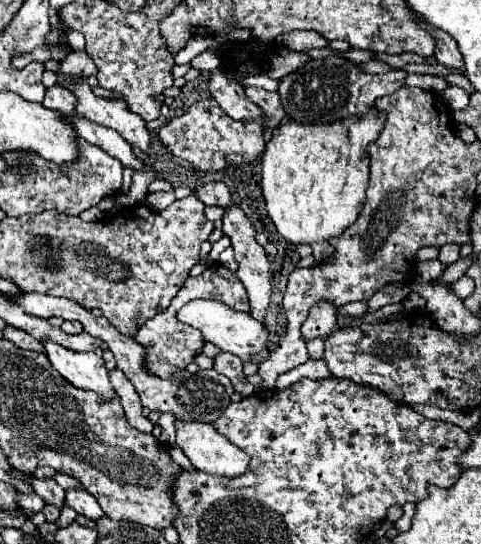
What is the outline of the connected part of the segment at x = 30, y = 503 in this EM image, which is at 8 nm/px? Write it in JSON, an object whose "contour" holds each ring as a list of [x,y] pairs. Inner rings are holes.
{"contour":[[[19,492],[19,506],[25,508],[25,510],[31,510],[31,512],[41,512],[43,506],[45,506],[45,502],[43,502],[41,496],[37,496],[37,494],[33,494],[33,492],[31,492],[31,494]]]}

